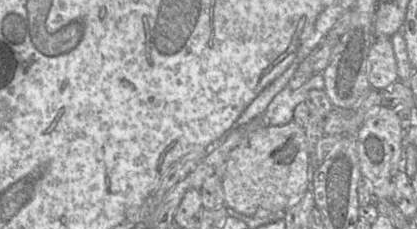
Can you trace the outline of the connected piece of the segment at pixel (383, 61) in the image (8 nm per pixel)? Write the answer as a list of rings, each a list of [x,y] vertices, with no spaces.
[[[378,38],[368,54],[368,81],[376,90],[382,90],[398,81],[397,61],[391,38]]]

